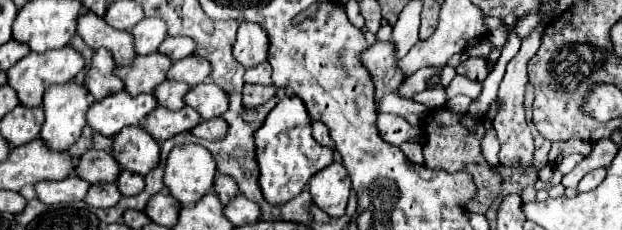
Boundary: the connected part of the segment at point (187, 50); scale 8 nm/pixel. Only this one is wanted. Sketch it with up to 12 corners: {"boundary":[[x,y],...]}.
{"boundary":[[165,38],[157,52],[181,60],[191,56],[195,44],[191,38]]}

